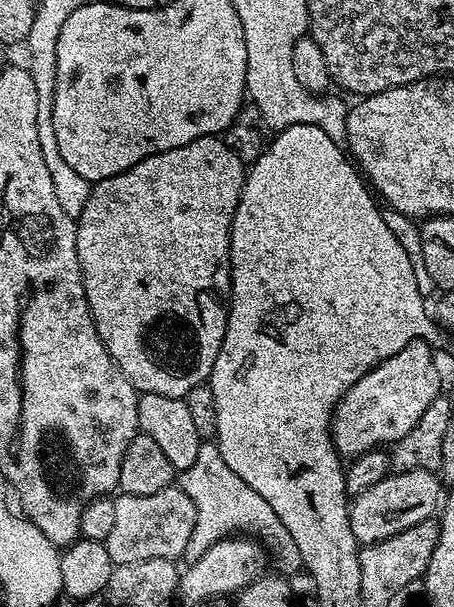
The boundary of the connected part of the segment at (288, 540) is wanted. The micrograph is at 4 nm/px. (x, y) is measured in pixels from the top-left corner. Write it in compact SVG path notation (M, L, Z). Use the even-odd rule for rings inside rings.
M200 442L193 465L189 465L189 469L178 476L177 485L182 491L189 493L189 501L193 501L197 509L193 537L189 537L185 556L188 564L198 561L209 548L217 545L217 541L246 533L262 541L268 548L271 546L281 566L297 572L302 568L303 562L297 553L297 545L293 545L293 537L289 537L277 513L273 513L269 501L265 501L265 497L260 497L254 489L249 489L249 485L245 485L245 481L241 481L241 477L237 477L237 473L233 473L229 465L225 465L225 457L221 457L214 442Z

